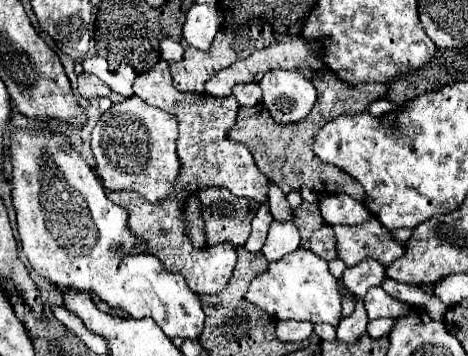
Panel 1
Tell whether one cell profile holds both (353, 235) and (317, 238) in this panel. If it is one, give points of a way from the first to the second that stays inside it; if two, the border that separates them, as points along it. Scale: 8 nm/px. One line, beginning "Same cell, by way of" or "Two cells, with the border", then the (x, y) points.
Two cells, with the border (332, 228), (332, 231), (335, 231), (336, 236), (336, 249), (338, 250), (338, 259)

